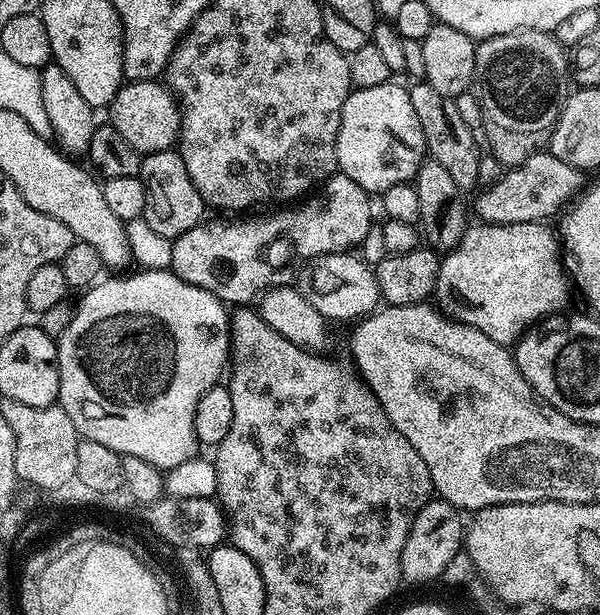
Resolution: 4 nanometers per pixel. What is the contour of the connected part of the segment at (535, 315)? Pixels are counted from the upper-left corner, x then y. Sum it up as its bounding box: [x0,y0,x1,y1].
[437,222,569,345]

